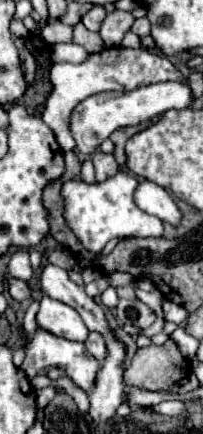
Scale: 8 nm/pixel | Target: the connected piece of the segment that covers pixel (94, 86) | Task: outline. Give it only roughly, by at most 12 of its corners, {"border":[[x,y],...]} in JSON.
{"border":[[104,48],[50,68],[42,120],[64,152],[68,116],[98,92],[182,82],[166,56]]}

